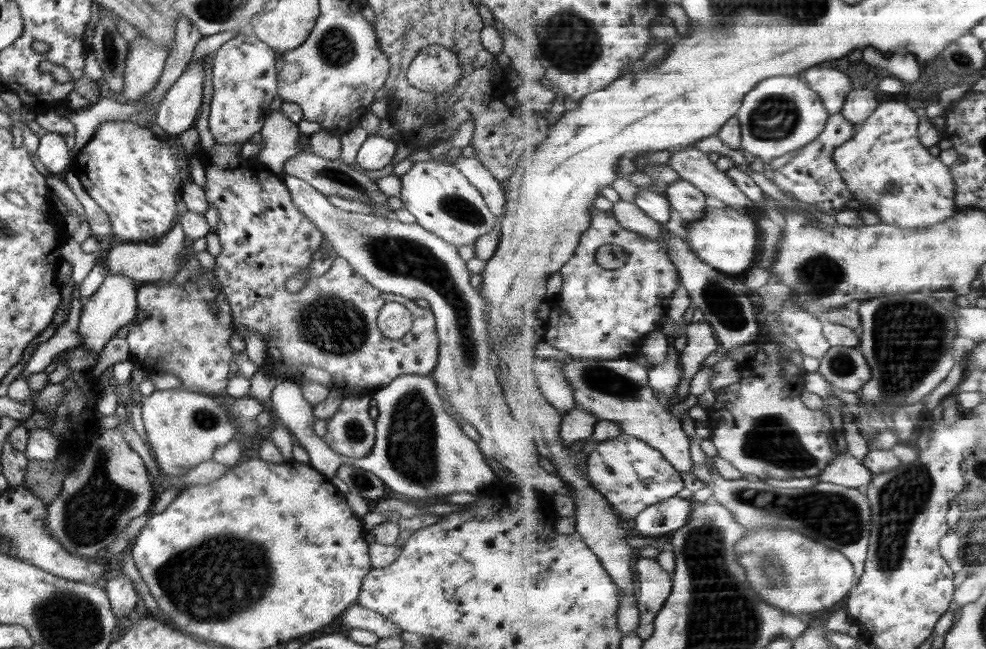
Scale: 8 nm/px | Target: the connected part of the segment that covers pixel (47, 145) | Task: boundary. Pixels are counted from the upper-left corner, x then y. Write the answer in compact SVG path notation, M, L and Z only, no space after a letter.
M43 132L37 142L39 146L36 153L44 168L48 168L52 174L62 174L70 170L73 161L70 160L69 149L63 136Z

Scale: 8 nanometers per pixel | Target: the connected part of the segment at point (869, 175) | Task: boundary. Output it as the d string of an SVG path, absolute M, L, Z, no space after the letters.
M905 101L882 102L877 112L860 124L855 139L836 150L836 164L839 165L849 190L854 193L854 198L876 208L882 223L920 229L945 222L958 212L956 178L952 174L951 166L944 165L936 150L926 149L920 141L919 128L922 119Z

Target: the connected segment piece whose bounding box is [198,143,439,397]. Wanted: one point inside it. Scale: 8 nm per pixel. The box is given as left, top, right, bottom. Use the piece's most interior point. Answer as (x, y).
(331, 323)

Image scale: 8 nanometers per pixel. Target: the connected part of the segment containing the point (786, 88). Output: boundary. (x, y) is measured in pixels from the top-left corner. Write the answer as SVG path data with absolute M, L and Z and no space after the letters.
M776 76L764 80L747 95L737 116L743 128L743 149L768 164L778 156L798 151L824 132L831 113L816 90L798 76Z

